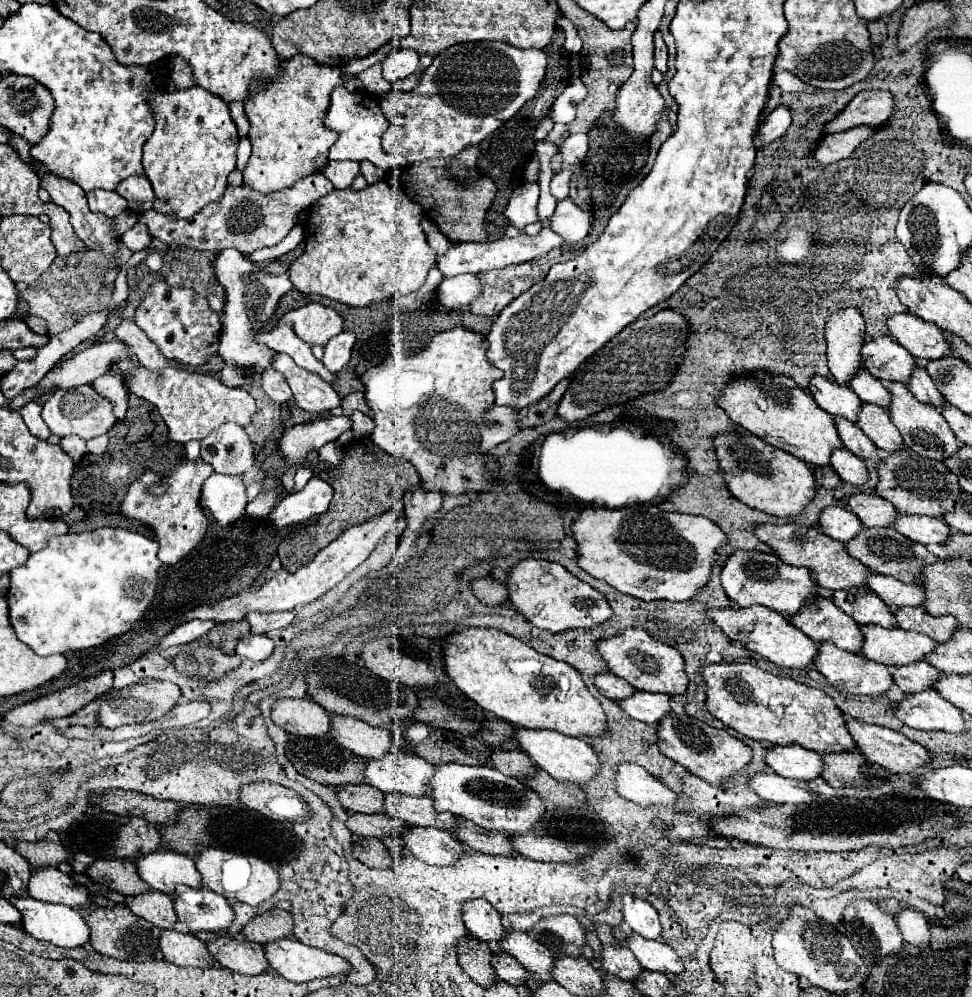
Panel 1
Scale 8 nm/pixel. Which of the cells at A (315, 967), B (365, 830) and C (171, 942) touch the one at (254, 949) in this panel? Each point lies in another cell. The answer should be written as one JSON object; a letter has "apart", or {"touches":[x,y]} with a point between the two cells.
{"A":{"touches":[265,957]},"B":"apart","C":{"touches":[209,953]}}

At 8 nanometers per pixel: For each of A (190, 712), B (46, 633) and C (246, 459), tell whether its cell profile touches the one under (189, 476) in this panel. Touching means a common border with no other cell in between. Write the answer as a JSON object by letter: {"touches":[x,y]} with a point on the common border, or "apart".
{"A":"apart","B":{"touches":[158,550]},"C":{"touches":[207,463]}}

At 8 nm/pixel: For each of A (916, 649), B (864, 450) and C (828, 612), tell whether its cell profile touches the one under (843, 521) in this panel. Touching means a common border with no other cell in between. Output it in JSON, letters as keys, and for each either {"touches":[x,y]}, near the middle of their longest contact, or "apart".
{"A":"apart","B":"apart","C":"apart"}

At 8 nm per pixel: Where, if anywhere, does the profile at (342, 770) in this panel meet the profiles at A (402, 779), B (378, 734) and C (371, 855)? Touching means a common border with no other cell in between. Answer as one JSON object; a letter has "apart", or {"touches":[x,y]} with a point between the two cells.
{"A":{"touches":[363,769]},"B":{"touches":[345,748]},"C":"apart"}

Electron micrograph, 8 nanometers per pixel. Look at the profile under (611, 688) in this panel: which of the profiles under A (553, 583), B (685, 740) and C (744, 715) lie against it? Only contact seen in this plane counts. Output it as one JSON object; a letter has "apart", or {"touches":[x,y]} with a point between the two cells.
{"A":"apart","B":"apart","C":"apart"}

